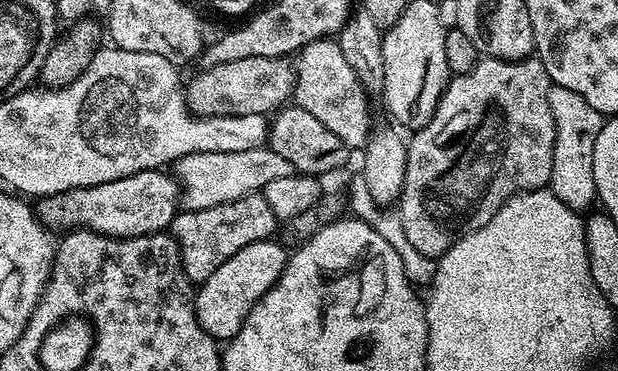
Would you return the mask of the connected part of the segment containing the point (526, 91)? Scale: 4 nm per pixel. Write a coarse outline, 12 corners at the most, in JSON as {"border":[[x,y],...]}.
{"border":[[482,58],[409,137],[396,204],[442,256],[556,138],[536,58]]}

